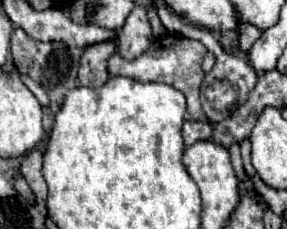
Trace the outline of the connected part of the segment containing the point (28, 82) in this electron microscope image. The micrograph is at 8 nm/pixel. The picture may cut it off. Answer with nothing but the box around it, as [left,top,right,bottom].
[20,73,48,105]

